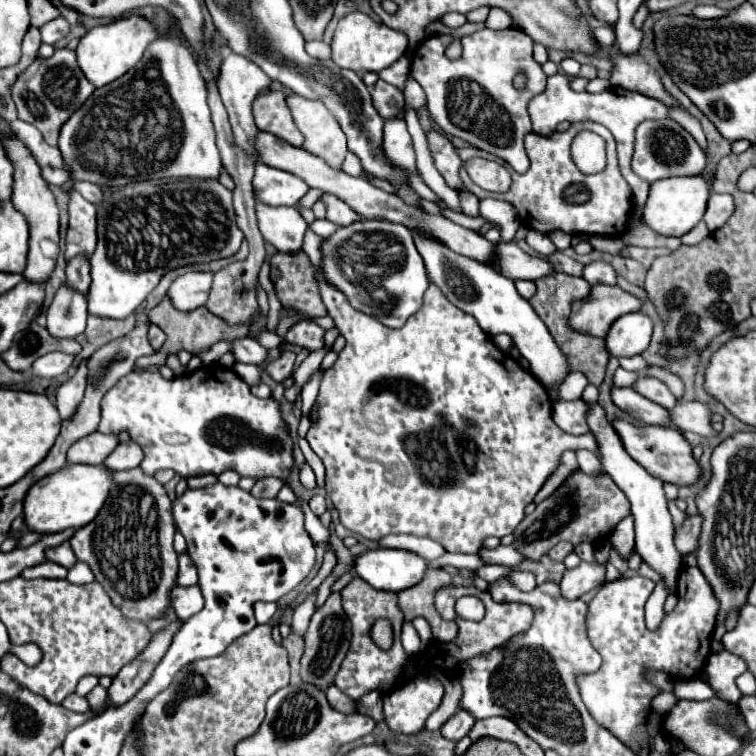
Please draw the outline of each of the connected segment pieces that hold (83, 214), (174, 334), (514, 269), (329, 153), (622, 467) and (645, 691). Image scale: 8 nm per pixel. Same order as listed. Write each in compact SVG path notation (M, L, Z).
M70 190L68 202L68 236L66 236L66 260L78 252L92 254L96 246L96 206L84 200L78 192Z
M164 296L162 302L158 306L154 306L150 312L150 322L154 322L158 328L164 330L166 334L166 342L160 350L156 350L154 354L150 356L142 356L136 360L136 368L154 368L154 366L160 366L166 362L166 354L172 354L172 352L180 352L180 350L188 350L192 354L200 354L204 350L210 350L212 344L220 342L220 340L238 340L238 338L244 338L248 332L250 332L250 326L256 324L260 320L260 312L254 314L254 318L250 320L250 324L226 324L226 320L220 320L216 314L212 314L206 306L200 306L196 310L190 310L190 312L182 312L178 308L172 306L170 298Z
M498 242L498 252L502 252L502 268L496 268L496 270L504 272L504 276L510 276L512 280L518 280L518 278L540 280L544 276L554 274L554 266L546 258L530 256L514 242L510 244Z
M298 94L288 96L286 104L292 112L296 128L304 136L302 148L314 156L320 156L330 168L340 170L348 148L346 136L334 116L330 116L330 112L322 104L306 100Z
M592 404L590 414L588 414L588 426L596 436L598 450L600 450L600 462L604 470L612 476L612 480L618 484L618 488L628 496L632 504L632 516L634 516L634 526L636 526L636 552L642 556L642 560L660 574L660 578L666 582L666 590L670 594L676 592L676 580L678 572L682 568L682 556L674 546L674 526L672 526L672 516L666 508L666 496L662 490L662 480L652 476L644 466L640 466L636 460L632 460L618 434L614 432L612 424L606 420L604 410L598 404Z
M698 566L682 568L680 580L678 580L678 606L670 614L664 616L664 620L656 632L650 632L644 624L644 604L646 604L648 596L650 596L650 580L642 578L642 576L606 582L604 588L598 590L598 594L588 604L588 608L590 608L588 610L588 638L592 642L592 646L600 652L602 666L596 674L578 678L582 700L584 700L586 708L590 710L590 714L594 716L594 720L598 724L602 724L604 728L608 728L610 732L614 732L614 736L620 736L618 740L622 740L634 752L638 752L638 744L642 740L648 742L646 740L646 720L650 716L650 700L658 694L658 688L652 686L644 678L644 670L646 668L662 670L662 672L670 674L670 678L676 678L676 680L696 678L702 672L706 658L710 654L710 634L714 630L714 620L716 620L716 612L718 612L718 600L714 598L712 588L706 582L704 574L698 570Z

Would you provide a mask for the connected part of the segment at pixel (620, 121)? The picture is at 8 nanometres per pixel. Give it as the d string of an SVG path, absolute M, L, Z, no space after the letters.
M554 74L548 78L548 86L542 94L534 96L534 100L528 104L528 112L532 118L532 126L536 134L542 136L550 136L556 126L564 120L568 122L578 122L578 120L594 120L604 124L612 136L616 138L616 148L618 148L618 162L620 162L620 172L624 176L624 180L630 184L632 192L634 192L634 200L638 206L638 212L642 212L642 204L646 202L648 196L648 188L650 184L646 184L642 178L638 178L632 168L630 168L630 156L634 150L634 130L640 122L644 120L654 120L654 118L666 118L668 112L664 108L664 104L660 104L654 98L646 98L638 92L630 92L624 88L608 88L600 94L590 94L590 92L574 92L570 88L570 78L562 76L562 74Z

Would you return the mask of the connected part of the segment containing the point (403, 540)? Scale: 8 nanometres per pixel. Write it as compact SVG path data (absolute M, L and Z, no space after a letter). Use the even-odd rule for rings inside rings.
M388 536L380 540L380 546L408 550L422 556L424 560L438 560L446 552L442 544L428 538L414 538L414 536Z

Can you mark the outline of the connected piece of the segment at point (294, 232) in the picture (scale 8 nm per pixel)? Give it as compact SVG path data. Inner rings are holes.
M256 202L256 216L264 240L278 252L298 254L302 250L308 224L296 208L268 208L266 204Z

